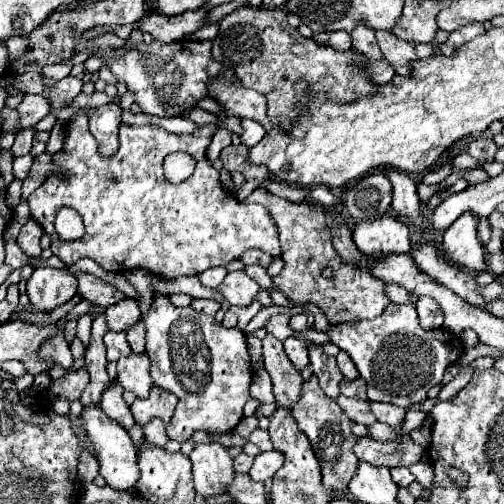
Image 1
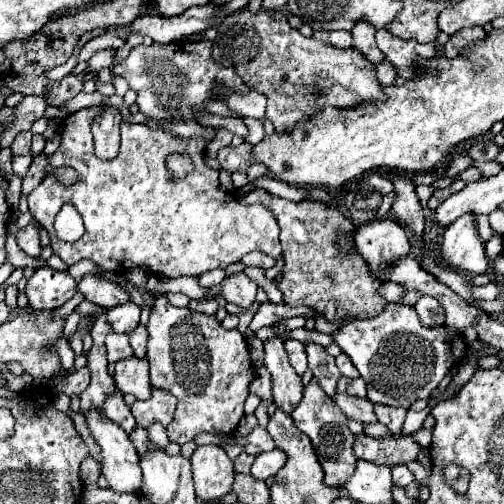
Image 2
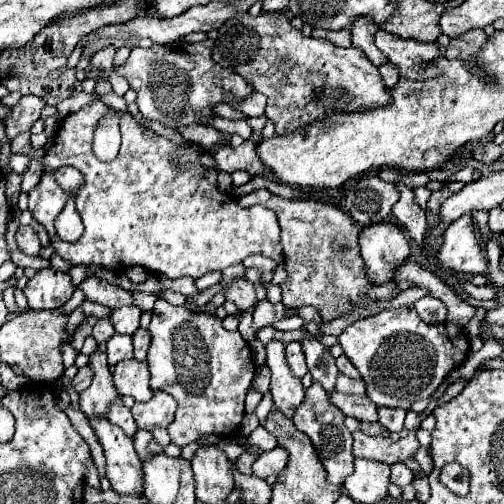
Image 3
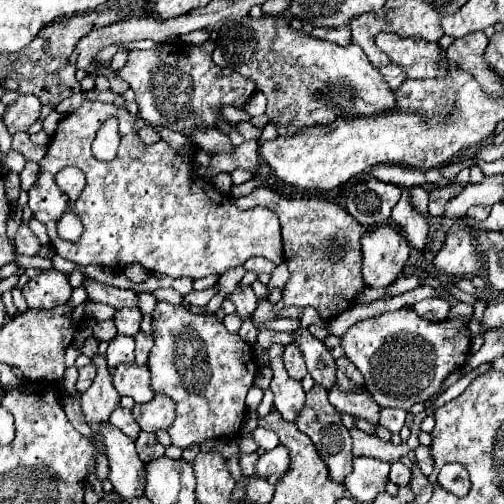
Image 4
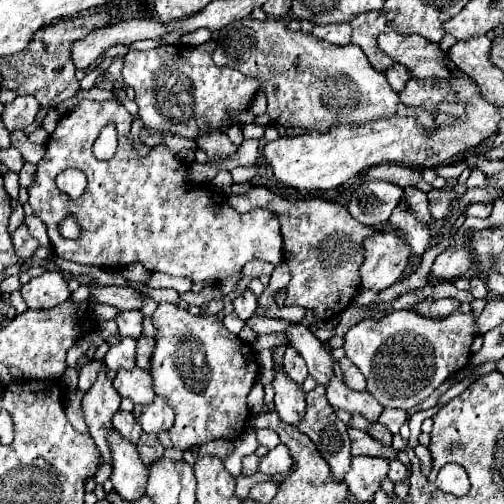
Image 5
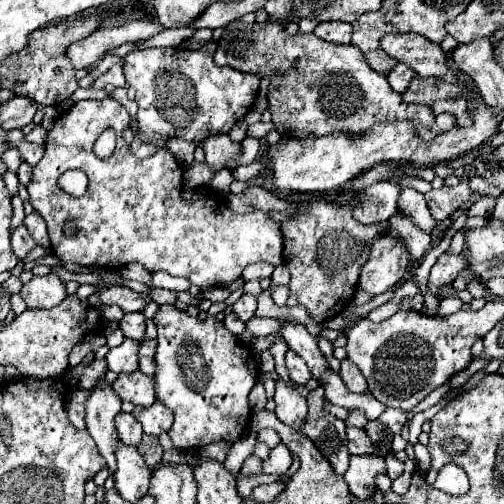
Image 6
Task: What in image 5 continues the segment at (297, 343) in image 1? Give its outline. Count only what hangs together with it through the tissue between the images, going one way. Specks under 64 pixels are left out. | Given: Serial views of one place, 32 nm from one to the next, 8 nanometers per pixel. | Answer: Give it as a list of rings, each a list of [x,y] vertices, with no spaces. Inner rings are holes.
[[[288,346],[286,354],[284,354],[284,370],[298,384],[302,384],[308,378],[308,368],[306,368],[304,360],[300,360],[300,354],[292,346]]]

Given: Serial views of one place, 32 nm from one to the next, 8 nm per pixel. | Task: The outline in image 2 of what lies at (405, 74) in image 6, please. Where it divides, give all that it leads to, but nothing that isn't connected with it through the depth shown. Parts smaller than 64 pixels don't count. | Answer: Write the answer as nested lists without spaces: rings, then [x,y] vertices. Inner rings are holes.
[[[384,60],[382,64],[376,66],[376,74],[378,74],[378,80],[382,82],[382,86],[392,86],[396,82],[396,76],[398,76],[396,68],[388,60]]]

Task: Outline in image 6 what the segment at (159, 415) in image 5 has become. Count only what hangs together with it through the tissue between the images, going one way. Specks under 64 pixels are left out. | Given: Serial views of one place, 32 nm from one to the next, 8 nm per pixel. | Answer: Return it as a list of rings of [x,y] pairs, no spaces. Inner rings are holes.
[[[154,402],[150,408],[134,408],[132,414],[144,426],[144,432],[152,436],[160,436],[172,426],[172,412],[168,412],[160,402]]]

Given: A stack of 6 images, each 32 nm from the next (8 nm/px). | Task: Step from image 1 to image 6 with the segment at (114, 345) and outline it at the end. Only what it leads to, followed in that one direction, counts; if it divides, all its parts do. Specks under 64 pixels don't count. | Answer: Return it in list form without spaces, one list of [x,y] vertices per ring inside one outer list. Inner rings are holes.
[[[124,338],[124,342],[112,348],[106,356],[108,370],[122,374],[122,372],[136,372],[138,370],[138,344],[134,340]]]

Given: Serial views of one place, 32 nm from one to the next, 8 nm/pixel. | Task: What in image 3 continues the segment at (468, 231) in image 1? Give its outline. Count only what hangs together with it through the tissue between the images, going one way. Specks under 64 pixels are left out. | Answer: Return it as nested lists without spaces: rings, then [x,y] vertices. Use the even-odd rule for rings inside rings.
[[[460,216],[444,234],[444,244],[436,256],[436,266],[452,274],[486,274],[488,262],[478,244],[472,216]]]

